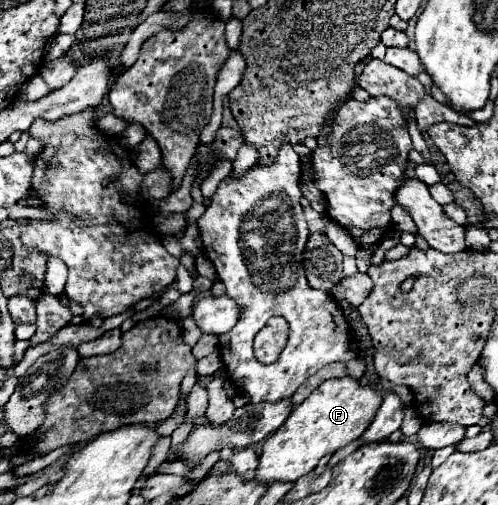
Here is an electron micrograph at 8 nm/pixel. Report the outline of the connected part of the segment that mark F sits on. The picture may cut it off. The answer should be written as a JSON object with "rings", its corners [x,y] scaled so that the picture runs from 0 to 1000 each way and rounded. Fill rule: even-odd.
{"rings":[[[703,745],[655,752],[643,760],[602,804],[586,812],[586,824],[542,863],[526,883],[522,919],[514,931],[514,950],[538,954],[590,954],[602,943],[627,935],[639,915],[707,871],[723,867],[731,851],[755,824],[755,812],[767,800],[767,776],[727,764],[723,752]]]}

